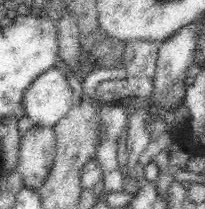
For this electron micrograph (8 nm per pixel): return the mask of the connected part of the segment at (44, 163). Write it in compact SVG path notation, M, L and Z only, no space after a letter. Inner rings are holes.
M33 125L21 135L17 168L23 184L37 192L54 164L55 154L54 127Z

